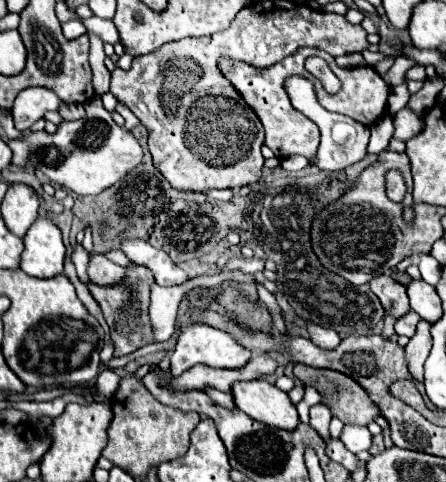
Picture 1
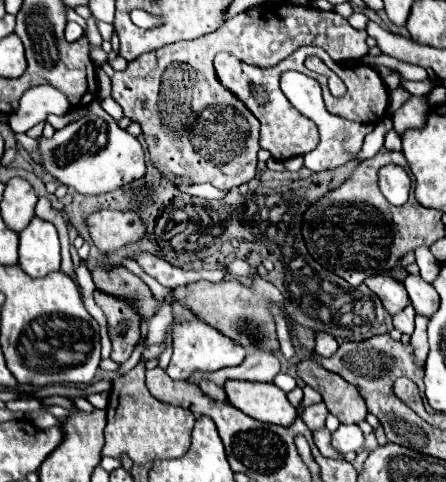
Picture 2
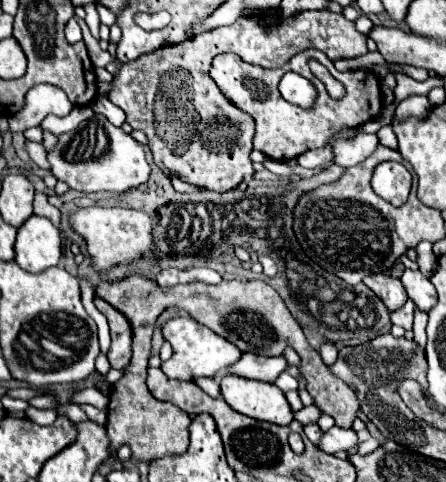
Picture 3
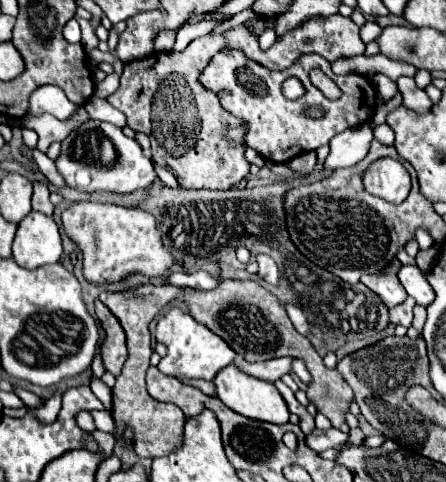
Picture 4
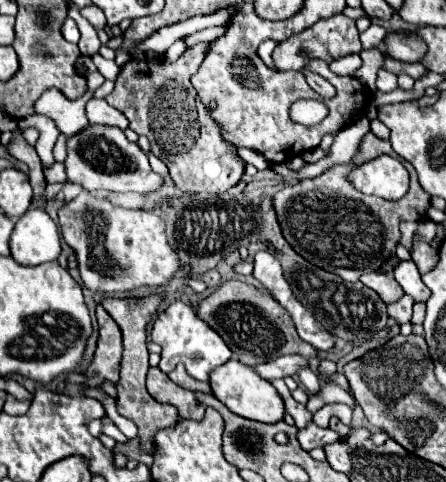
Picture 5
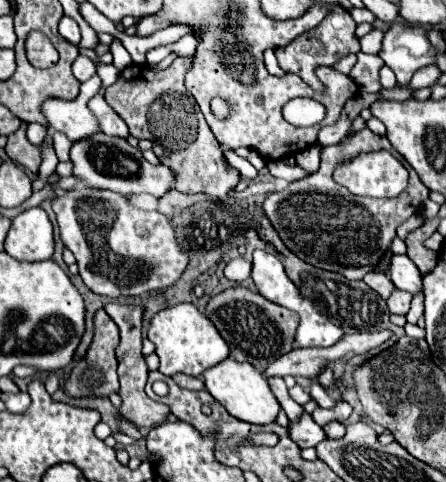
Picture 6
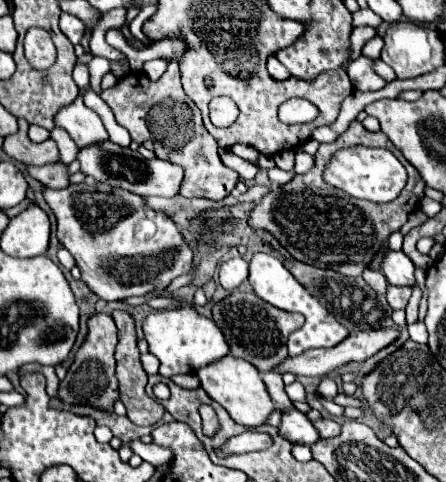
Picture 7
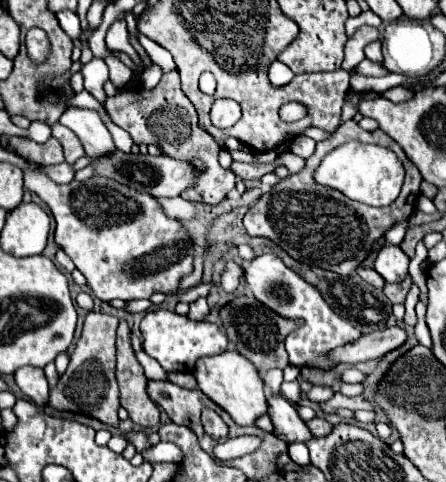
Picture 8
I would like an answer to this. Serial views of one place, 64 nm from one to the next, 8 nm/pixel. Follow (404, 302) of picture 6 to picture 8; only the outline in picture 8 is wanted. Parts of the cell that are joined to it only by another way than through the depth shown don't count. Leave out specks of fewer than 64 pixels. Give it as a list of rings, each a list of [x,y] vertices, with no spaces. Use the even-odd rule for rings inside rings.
[[[406,276],[402,282],[396,282],[396,284],[384,284],[384,294],[386,298],[396,304],[396,302],[404,302],[404,296],[408,294],[408,288],[412,284],[412,278]]]

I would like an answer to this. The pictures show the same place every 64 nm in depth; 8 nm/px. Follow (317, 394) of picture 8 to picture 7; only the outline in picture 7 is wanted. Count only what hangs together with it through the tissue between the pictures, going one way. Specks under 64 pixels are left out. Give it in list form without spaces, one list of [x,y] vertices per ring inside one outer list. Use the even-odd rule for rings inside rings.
[[[322,378],[322,382],[320,382],[316,392],[322,398],[334,398],[338,394],[338,388],[336,388],[336,382],[332,378]]]

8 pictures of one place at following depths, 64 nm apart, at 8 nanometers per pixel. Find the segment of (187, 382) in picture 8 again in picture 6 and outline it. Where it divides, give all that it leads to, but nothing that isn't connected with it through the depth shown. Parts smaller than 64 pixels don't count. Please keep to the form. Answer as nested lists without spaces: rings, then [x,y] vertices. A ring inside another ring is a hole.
[[[176,374],[176,376],[174,376],[174,382],[176,382],[180,388],[188,388],[188,390],[202,390],[202,388],[204,388],[204,382],[202,382],[200,378],[186,376],[186,374]]]

